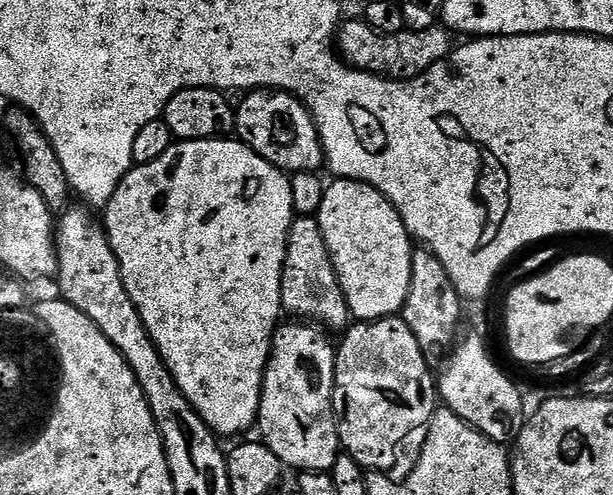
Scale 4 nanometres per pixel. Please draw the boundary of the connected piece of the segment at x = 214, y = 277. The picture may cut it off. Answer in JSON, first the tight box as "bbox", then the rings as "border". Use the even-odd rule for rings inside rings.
{"bbox":[105,138,297,437],"border":[[[212,138],[210,140],[180,140],[172,144],[161,158],[148,164],[135,164],[117,186],[113,198],[105,209],[105,231],[119,260],[127,293],[133,298],[141,314],[147,333],[159,348],[177,386],[187,395],[187,401],[201,413],[203,420],[220,437],[235,436],[254,425],[259,418],[259,403],[263,400],[263,373],[271,358],[271,346],[275,339],[279,315],[285,312],[283,298],[283,270],[287,267],[287,240],[291,237],[291,226],[297,219],[292,177],[275,164],[270,164],[255,149],[238,138]]]}

